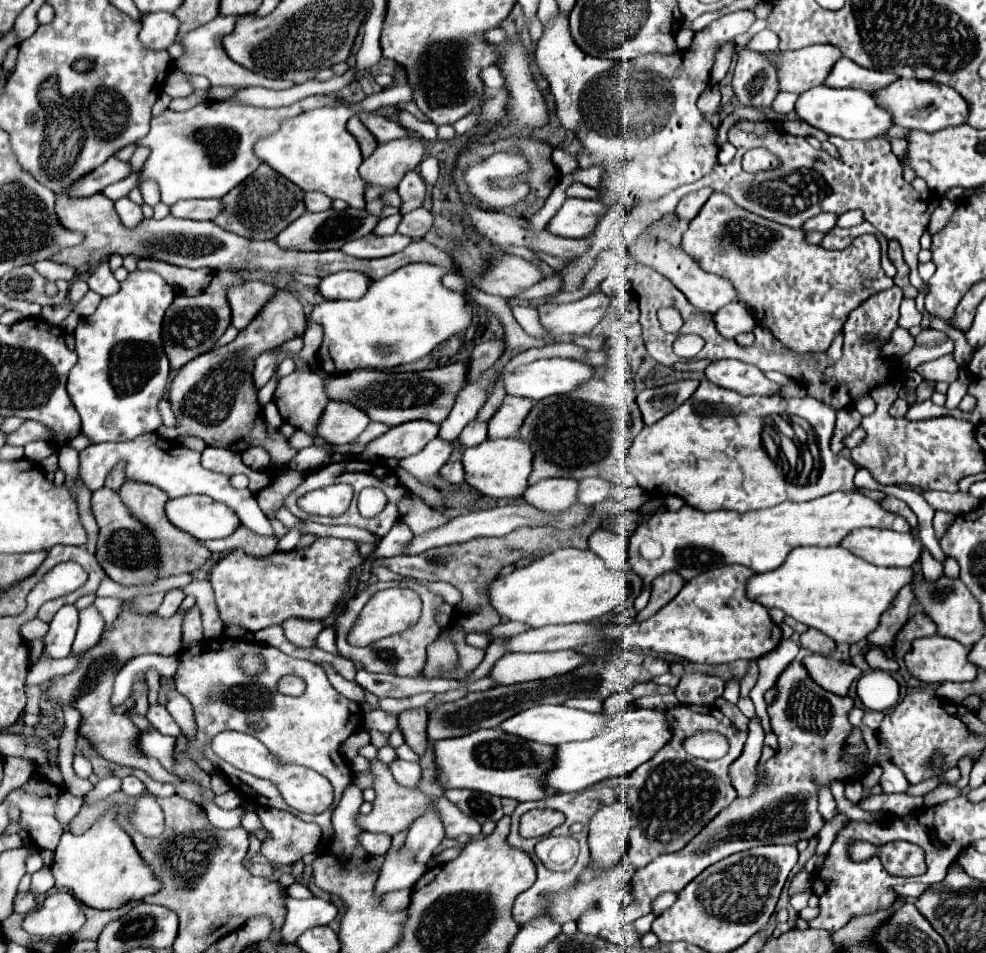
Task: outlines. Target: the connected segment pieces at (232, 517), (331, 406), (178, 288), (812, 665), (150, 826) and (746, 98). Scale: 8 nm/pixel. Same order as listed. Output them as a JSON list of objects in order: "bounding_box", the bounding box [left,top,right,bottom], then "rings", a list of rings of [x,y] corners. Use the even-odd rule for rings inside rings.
[{"bounding_box":[166,495,240,541],"rings":[[[206,495],[170,499],[166,505],[166,515],[174,521],[174,525],[180,525],[182,531],[200,541],[228,537],[240,527],[240,519],[230,507]]]},{"bounding_box":[318,401,370,445],"rings":[[[330,401],[326,407],[326,413],[322,415],[322,425],[318,425],[318,437],[330,445],[344,445],[352,443],[370,423],[370,417],[356,405],[344,403],[344,401]]]},{"bounding_box":[138,257,214,295],"rings":[[[142,257],[138,261],[138,269],[150,269],[162,275],[162,279],[174,289],[178,295],[198,295],[202,293],[211,283],[214,275],[212,269],[186,269],[178,267],[166,261],[156,261],[150,257]]]},{"bounding_box":[802,655,862,695],"rings":[[[808,655],[802,659],[810,679],[818,683],[822,689],[834,693],[834,695],[846,695],[852,687],[852,683],[862,675],[862,671],[856,665],[836,661],[832,657],[824,655]]]},{"bounding_box":[130,795,164,837],"rings":[[[150,795],[138,797],[130,815],[130,823],[144,837],[158,837],[164,829],[164,815],[156,799]]]},{"bounding_box":[734,49,780,109],"rings":[[[742,49],[734,69],[734,91],[742,105],[766,109],[780,93],[778,73],[766,53]]]}]

